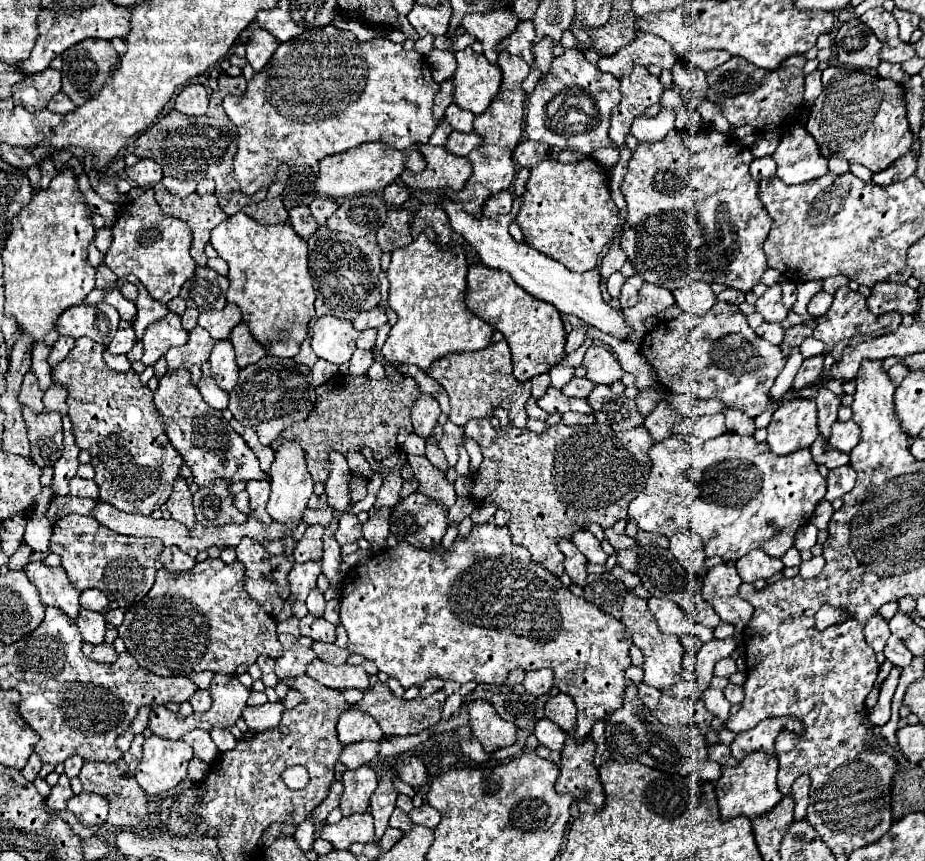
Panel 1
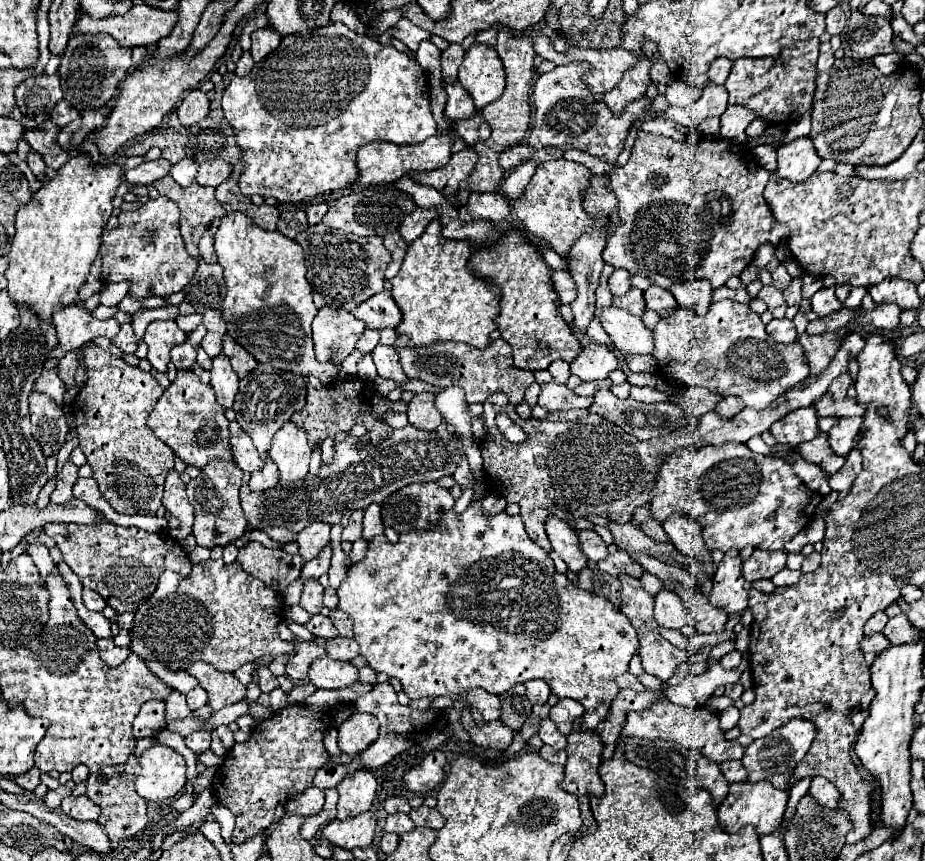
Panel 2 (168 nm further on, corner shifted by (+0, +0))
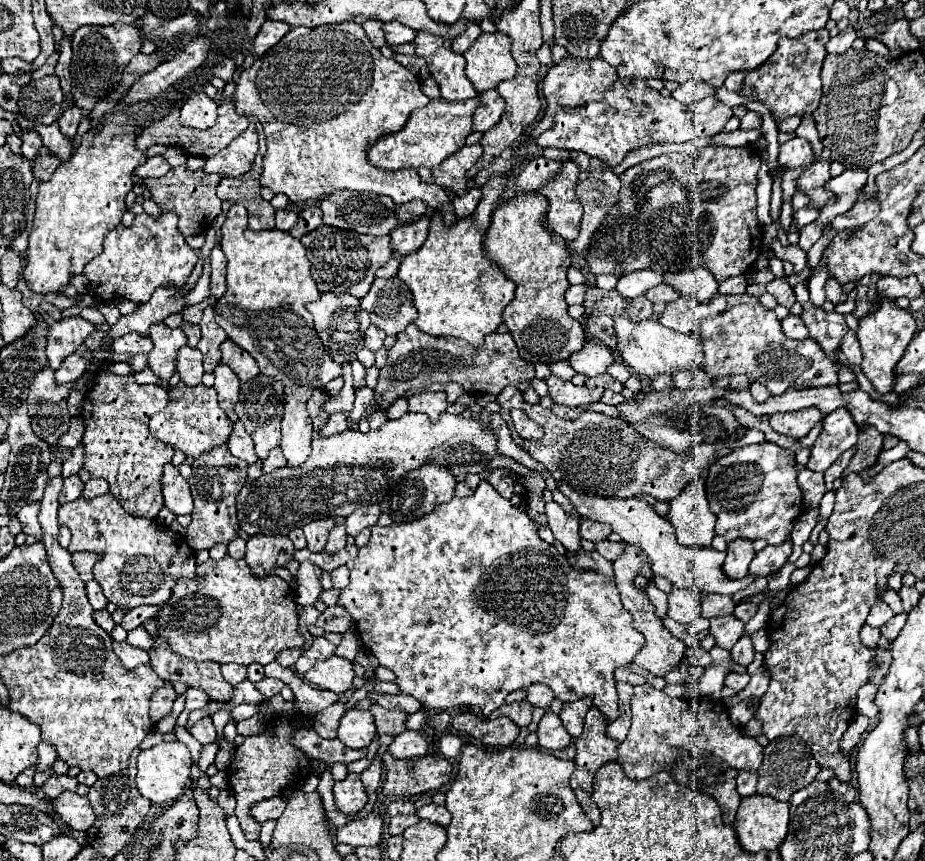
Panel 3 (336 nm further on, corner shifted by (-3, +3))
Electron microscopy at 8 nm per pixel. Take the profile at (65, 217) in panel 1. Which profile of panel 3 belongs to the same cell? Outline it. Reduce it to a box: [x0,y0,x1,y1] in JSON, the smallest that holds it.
[24,112,146,294]

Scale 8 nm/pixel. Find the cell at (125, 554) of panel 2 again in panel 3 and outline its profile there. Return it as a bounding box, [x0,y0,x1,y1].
[58,494,194,610]

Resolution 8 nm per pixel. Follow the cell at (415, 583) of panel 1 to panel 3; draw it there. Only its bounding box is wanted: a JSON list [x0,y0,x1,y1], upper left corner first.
[338,480,644,722]

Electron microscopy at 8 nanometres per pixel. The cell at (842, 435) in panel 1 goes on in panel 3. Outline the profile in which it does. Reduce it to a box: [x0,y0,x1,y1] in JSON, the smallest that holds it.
[808,408,858,472]

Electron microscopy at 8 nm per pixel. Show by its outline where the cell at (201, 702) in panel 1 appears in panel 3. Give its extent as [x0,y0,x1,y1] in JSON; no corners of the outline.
[186,688,208,710]

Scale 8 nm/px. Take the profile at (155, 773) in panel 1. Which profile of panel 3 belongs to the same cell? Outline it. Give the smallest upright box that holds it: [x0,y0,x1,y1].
[136,740,192,806]

